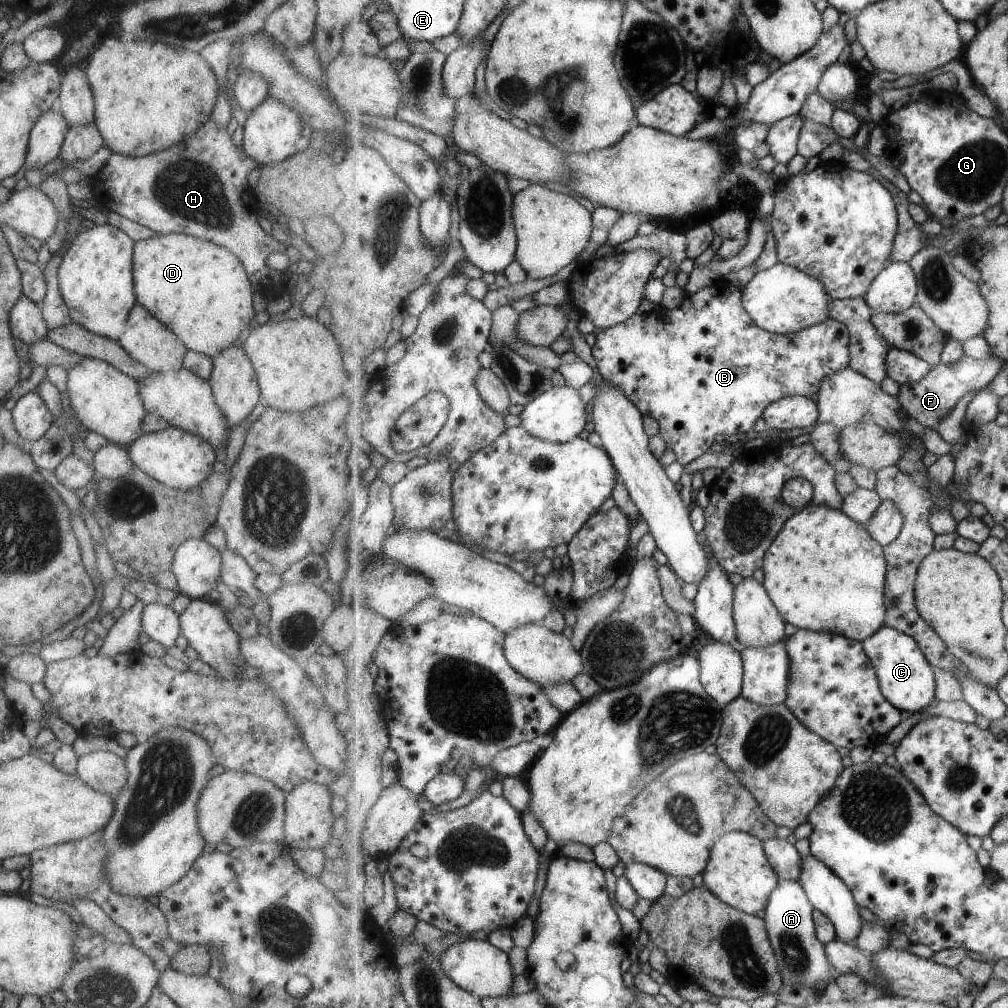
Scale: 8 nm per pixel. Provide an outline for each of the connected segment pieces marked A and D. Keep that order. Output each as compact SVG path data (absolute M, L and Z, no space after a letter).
M780 878L778 884L771 894L764 919L779 967L782 968L783 979L788 984L801 984L811 986L815 990L825 990L831 982L836 983L840 974L834 972L834 967L827 958L826 945L816 934L814 904L799 881Z
M170 233L157 235L153 238L147 238L147 240L141 240L134 242L132 250L132 278L133 278L133 290L136 304L139 304L150 316L153 316L158 322L161 322L175 337L185 346L186 350L197 352L213 359L217 354L221 353L221 350L227 349L227 346L231 346L237 342L237 336L245 329L252 326L255 312L252 308L252 296L253 287L249 283L247 274L241 265L241 262L233 255L229 250L224 247L215 245L214 243L202 240L190 235L181 233Z

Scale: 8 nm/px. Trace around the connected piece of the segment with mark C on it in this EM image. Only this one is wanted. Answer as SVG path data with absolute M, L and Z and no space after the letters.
M886 625L863 642L867 656L879 678L879 686L887 700L899 710L919 712L936 700L936 667L923 654L919 644L907 634Z

